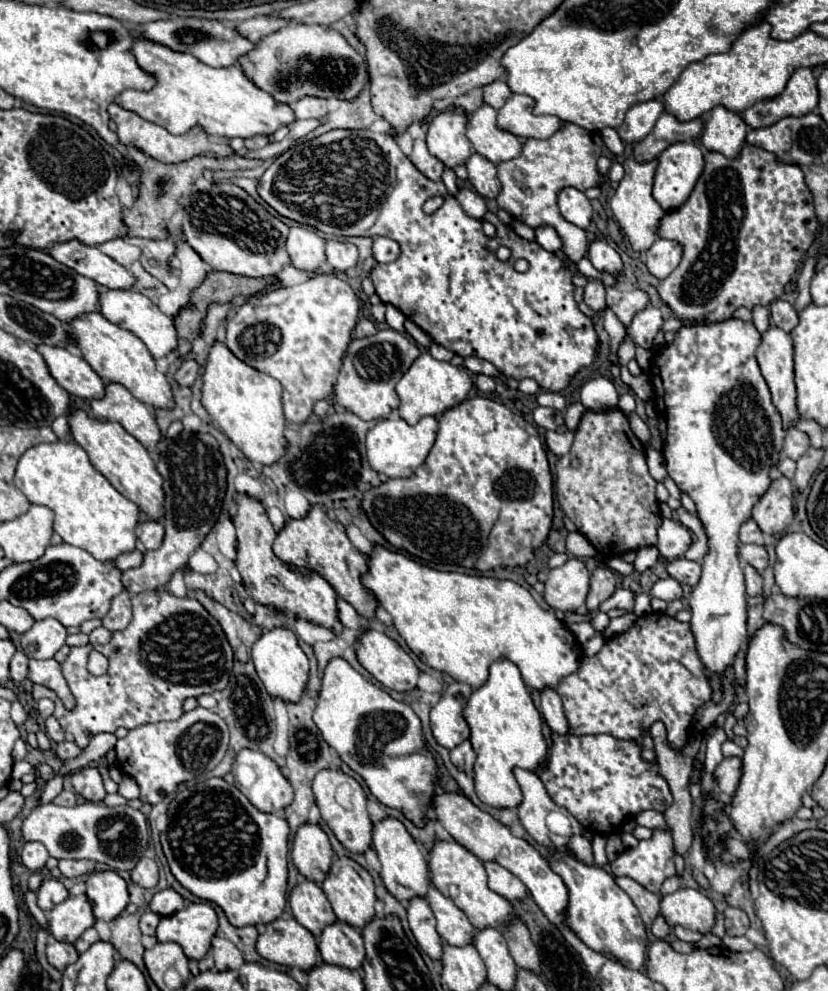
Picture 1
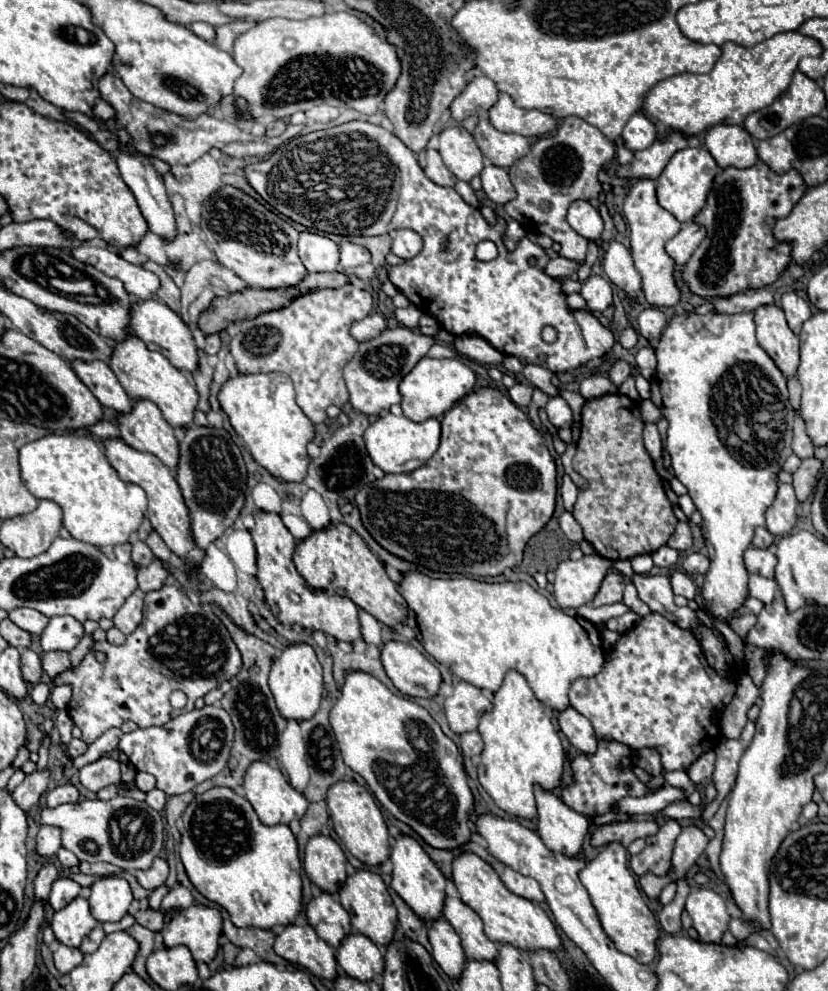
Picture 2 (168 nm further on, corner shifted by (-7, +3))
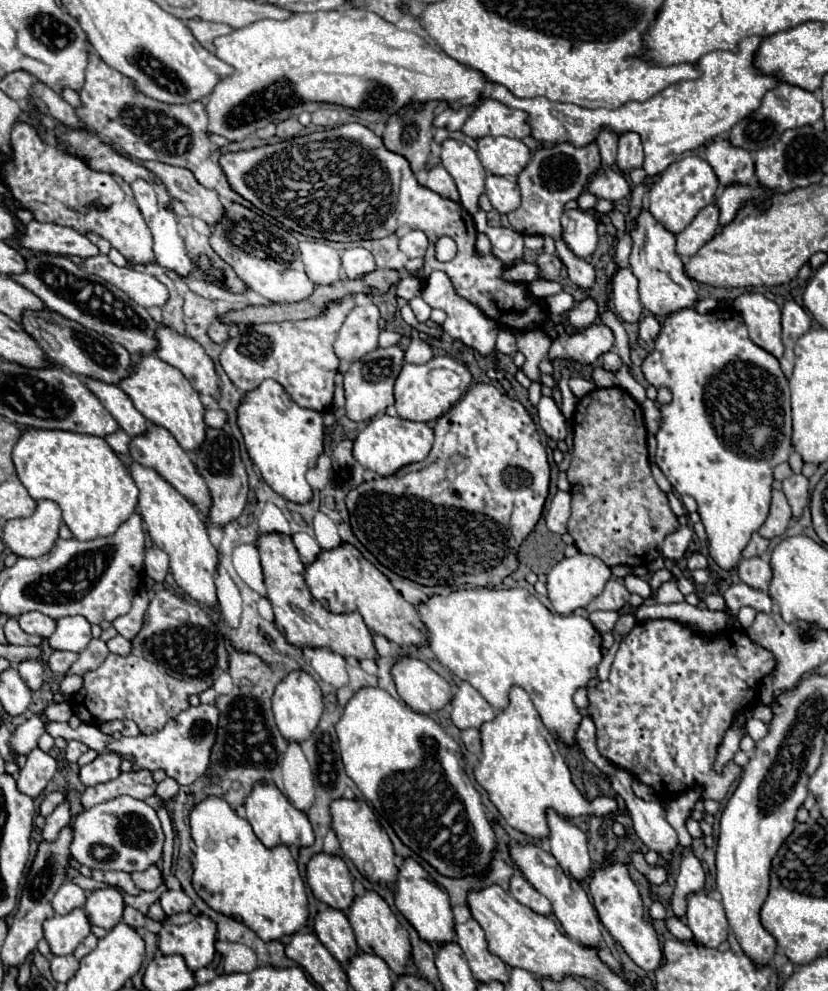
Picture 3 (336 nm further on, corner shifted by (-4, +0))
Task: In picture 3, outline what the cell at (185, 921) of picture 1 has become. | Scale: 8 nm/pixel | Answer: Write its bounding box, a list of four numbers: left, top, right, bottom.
[158,914,216,972]

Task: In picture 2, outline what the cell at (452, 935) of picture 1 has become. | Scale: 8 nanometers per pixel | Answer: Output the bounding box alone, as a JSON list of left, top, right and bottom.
[445,899,497,961]

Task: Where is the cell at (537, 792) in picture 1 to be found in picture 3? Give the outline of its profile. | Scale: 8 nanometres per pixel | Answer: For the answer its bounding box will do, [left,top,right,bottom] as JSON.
[546,810,590,880]

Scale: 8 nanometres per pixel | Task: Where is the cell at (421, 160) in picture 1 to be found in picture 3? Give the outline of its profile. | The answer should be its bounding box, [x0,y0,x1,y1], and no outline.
[426,164,458,200]

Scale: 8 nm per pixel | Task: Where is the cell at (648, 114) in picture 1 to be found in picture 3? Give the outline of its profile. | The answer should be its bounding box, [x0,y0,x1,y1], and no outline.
[616,132,644,172]

